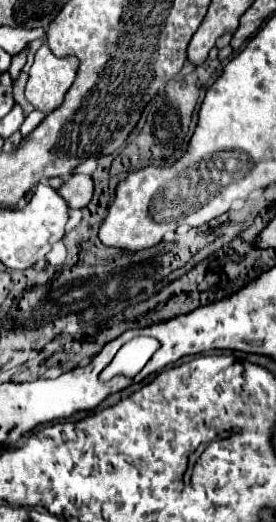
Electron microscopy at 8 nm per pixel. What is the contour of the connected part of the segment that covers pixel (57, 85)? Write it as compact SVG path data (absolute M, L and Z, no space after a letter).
M41 47L35 53L35 61L29 69L29 81L25 87L25 97L29 103L43 111L51 113L63 103L65 93L75 81L77 59L75 57L55 57L49 47Z

